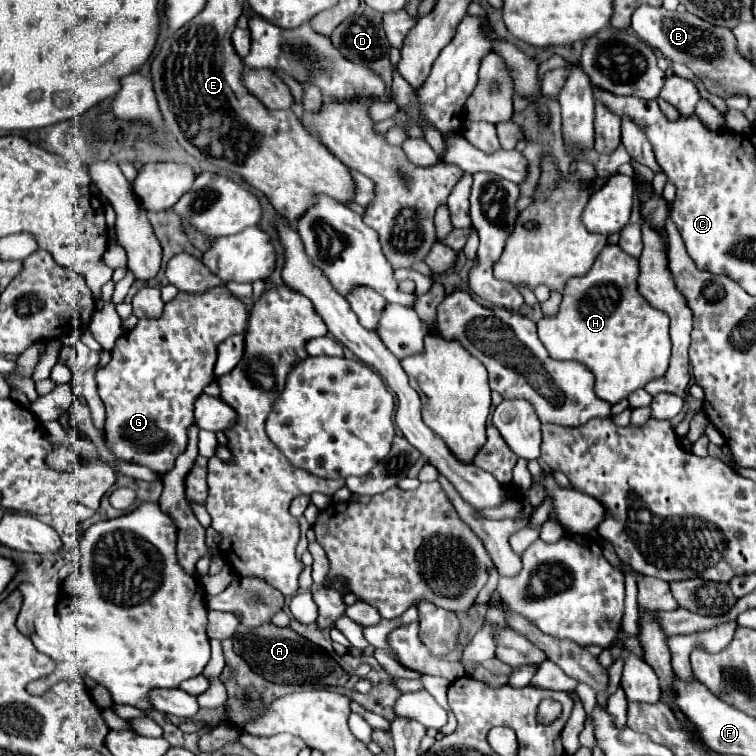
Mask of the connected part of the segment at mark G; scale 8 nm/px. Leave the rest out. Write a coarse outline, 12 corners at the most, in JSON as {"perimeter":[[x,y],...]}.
{"perimeter":[[228,289],[142,319],[96,375],[104,441],[164,477],[216,347],[246,329]]}

